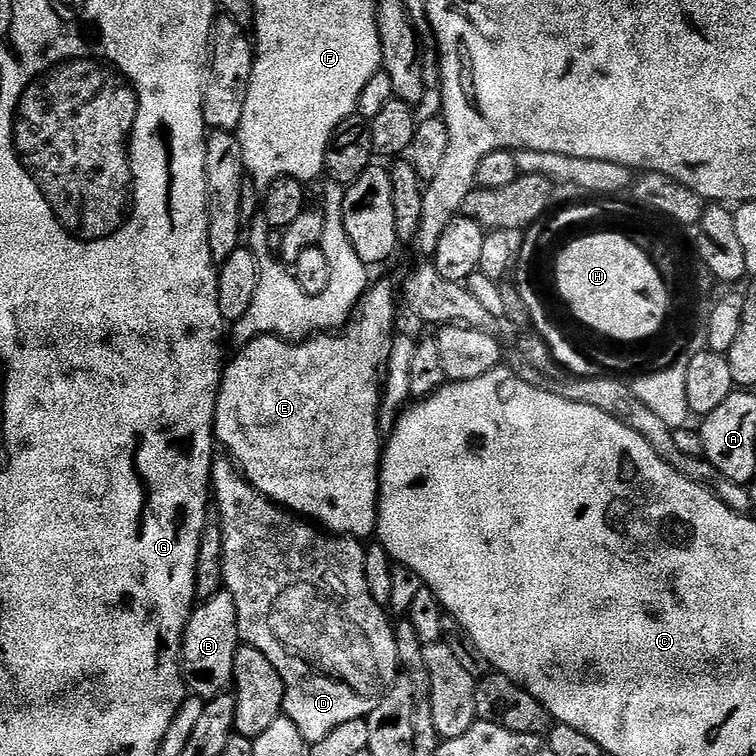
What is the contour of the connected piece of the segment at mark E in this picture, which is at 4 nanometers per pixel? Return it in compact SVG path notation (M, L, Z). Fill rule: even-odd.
M373 283L356 304L352 319L339 329L338 334L317 334L299 342L284 339L282 336L256 336L250 343L243 345L236 357L227 361L224 377L220 380L220 393L216 403L215 439L225 448L233 464L242 473L244 479L251 482L268 500L301 518L315 522L321 529L337 536L365 538L376 531L378 506L380 505L380 462L382 459L382 437L378 418L380 417L380 398L382 385L392 349L396 314L398 311L398 292L388 284Z

